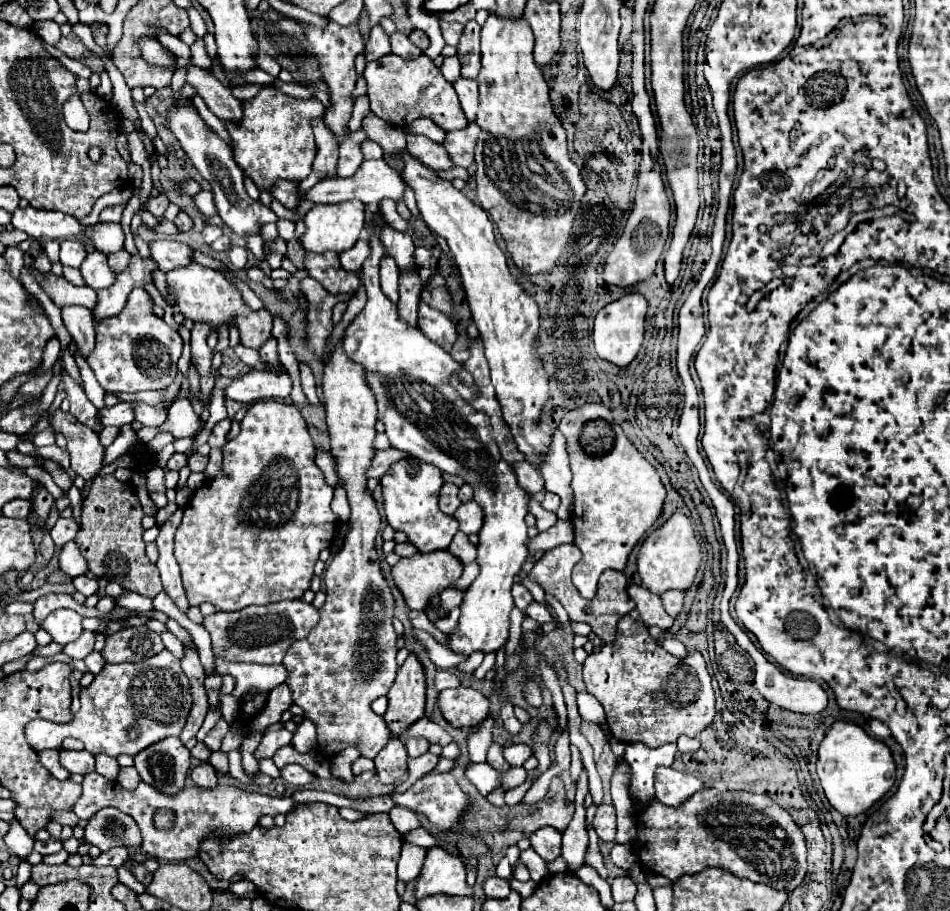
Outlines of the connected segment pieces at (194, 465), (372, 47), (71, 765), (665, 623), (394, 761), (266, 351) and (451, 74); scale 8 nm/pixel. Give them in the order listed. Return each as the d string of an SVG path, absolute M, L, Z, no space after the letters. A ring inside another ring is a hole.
M195 452L195 454L189 458L189 468L191 468L191 472L205 472L207 462L209 462L209 458L207 458L207 456L203 456L203 454Z
M377 24L377 28L371 30L371 38L365 46L365 59L367 62L373 62L373 60L383 58L385 54L389 54L389 36Z
M61 750L61 764L71 774L89 774L95 770L95 756L87 750L73 752L73 750Z
M629 584L629 596L637 604L637 610L641 612L641 620L645 622L645 626L657 626L663 632L667 632L673 626L675 620L665 612L663 602L661 602L661 598L657 594L649 592L643 586Z
M391 738L389 744L375 758L375 772L383 784L395 784L407 772L407 750L399 738Z
M275 338L267 340L267 342L259 348L259 356L261 356L263 362L279 366L279 360L277 360L277 342L275 342Z
M445 60L443 66L441 66L441 72L443 72L445 80L449 80L449 82L457 80L459 74L461 74L461 64L459 64L459 60Z

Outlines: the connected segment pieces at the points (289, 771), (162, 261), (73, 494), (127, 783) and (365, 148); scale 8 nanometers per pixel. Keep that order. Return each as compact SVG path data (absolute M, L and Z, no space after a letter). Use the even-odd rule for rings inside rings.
M289 764L289 766L285 766L285 768L281 770L281 778L283 778L285 782L289 782L289 784L305 786L305 784L309 784L309 782L315 780L315 774L307 772L307 770L305 770L303 766L299 766L299 764Z
M155 240L149 244L149 248L151 248L153 260L157 260L157 264L159 264L159 268L163 268L163 272L169 272L173 268L183 268L193 262L193 248L183 242Z
M69 490L67 492L69 502L71 502L71 510L73 510L73 520L77 520L77 524L81 526L81 508L83 508L83 500L81 500L81 492L79 490Z
M131 766L131 768L121 768L119 776L117 776L117 784L121 784L125 790L133 790L137 788L137 784L141 782L139 772Z
M365 140L363 146L361 146L361 152L365 156L365 160L371 160L371 158L381 158L383 156L383 150L379 144L371 142L371 140Z

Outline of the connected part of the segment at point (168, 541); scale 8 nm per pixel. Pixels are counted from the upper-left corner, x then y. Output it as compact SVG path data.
M177 508L177 512L171 514L165 524L159 526L159 536L157 536L155 542L159 546L159 562L157 562L157 568L161 572L163 588L173 598L173 602L183 612L187 612L189 602L185 598L183 584L181 584L181 574L179 574L179 564L177 564L175 554L173 554L173 536L175 536L177 526L181 524L181 518L183 518L183 508Z

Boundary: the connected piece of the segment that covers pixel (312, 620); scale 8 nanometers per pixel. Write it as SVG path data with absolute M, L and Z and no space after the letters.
M283 600L265 606L249 606L239 612L215 612L205 618L203 626L211 634L213 652L231 662L281 664L293 640L305 638L317 626L319 612L303 600Z

